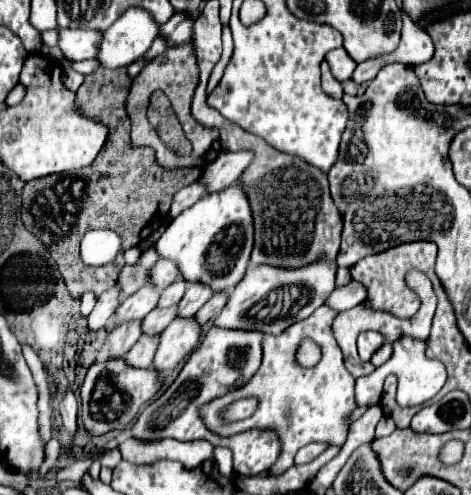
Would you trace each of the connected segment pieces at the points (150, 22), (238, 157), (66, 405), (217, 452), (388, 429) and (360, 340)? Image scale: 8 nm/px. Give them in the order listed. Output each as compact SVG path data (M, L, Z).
M129 7L121 19L103 33L103 45L97 55L101 67L125 67L141 59L159 35L161 25L143 7Z
M233 151L233 153L221 153L209 167L203 171L201 181L207 185L207 193L223 191L225 187L233 185L241 173L251 165L255 153L253 151Z
M69 391L67 397L63 401L59 401L59 407L57 407L59 415L63 417L63 427L69 431L69 433L77 433L77 399L75 395Z
M225 447L214 448L213 457L217 463L219 473L225 477L232 477L233 475L233 457L232 452Z
M381 417L379 425L377 425L377 431L375 431L375 439L381 439L381 437L387 437L395 431L395 423L391 417Z
M363 331L359 337L357 337L357 349L359 349L359 357L363 361L369 361L371 355L383 345L383 335L379 331Z

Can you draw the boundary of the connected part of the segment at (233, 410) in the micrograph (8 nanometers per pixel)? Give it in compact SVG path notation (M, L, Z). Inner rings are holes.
M243 399L243 401L237 401L233 403L233 407L229 407L227 411L227 419L233 421L233 419L245 419L249 413L255 411L255 399Z

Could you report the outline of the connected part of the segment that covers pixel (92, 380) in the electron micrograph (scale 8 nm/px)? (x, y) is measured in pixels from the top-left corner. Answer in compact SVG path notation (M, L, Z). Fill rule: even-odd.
M109 357L103 363L93 363L87 369L85 381L81 385L81 419L83 425L93 435L103 435L109 431L123 431L129 423L135 421L137 413L149 403L159 389L163 387L165 375L157 369L137 369L125 363L123 357Z

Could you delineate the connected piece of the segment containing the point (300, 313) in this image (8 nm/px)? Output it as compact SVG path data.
M325 255L297 269L279 269L271 265L249 267L241 283L233 289L229 303L217 315L215 325L233 329L259 329L271 335L279 335L291 323L309 317L315 309L325 305L327 297L335 291L335 277L337 277L337 259L329 261Z

